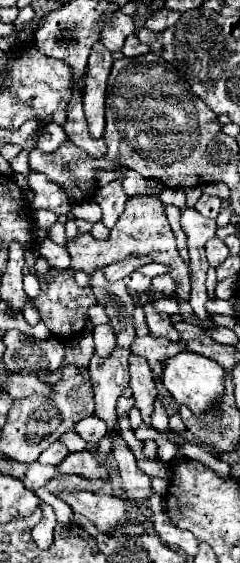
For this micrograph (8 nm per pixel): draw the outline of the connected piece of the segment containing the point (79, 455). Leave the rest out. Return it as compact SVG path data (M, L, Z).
M77 451L77 453L69 453L59 465L57 465L59 473L75 473L87 479L105 479L107 477L107 469L103 467L101 461L97 461L97 455L93 451Z

